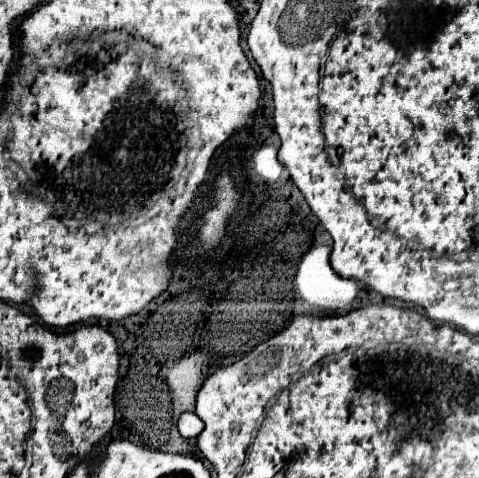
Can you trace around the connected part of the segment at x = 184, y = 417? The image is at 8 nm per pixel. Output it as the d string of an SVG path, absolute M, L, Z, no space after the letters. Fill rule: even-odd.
M185 412L185 414L181 414L177 426L179 426L181 436L185 436L185 438L195 438L195 436L203 430L203 422L201 422L201 418L199 418L197 414L193 414L193 412Z

